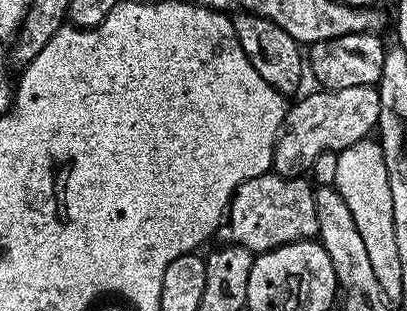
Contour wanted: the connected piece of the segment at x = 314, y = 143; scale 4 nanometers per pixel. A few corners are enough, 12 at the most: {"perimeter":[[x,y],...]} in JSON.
{"perimeter":[[373,85],[316,89],[287,110],[272,171],[300,177],[323,151],[376,131]]}

